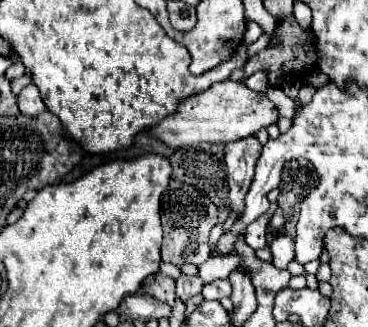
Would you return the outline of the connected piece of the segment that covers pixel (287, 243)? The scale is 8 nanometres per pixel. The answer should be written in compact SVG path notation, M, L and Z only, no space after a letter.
M279 234L270 245L272 264L279 269L286 269L295 257L294 240L285 234Z

